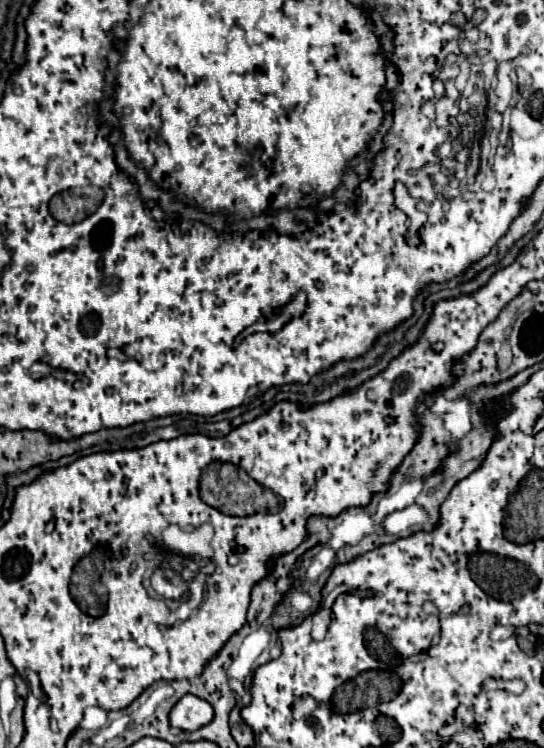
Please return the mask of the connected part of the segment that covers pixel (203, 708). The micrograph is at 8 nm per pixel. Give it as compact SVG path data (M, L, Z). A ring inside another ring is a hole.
M186 694L182 696L172 712L170 712L170 726L172 728L180 728L180 730L198 730L200 726L208 724L214 716L214 710L208 702L200 700L198 696Z

